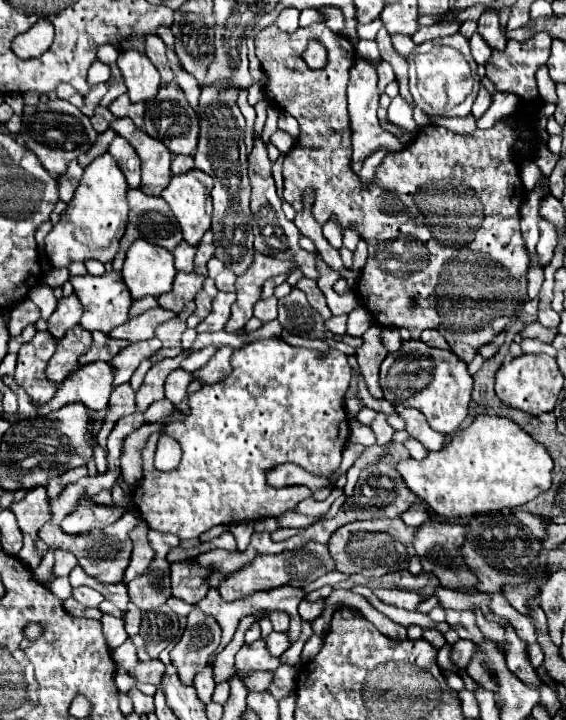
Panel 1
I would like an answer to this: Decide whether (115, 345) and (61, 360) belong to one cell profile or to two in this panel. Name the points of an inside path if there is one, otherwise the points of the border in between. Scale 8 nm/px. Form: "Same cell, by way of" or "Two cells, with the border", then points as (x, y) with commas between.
Two cells, with the border (81, 366), (79, 362), (80, 355), (83, 355), (86, 351), (88, 351), (89, 346), (91, 346), (92, 344), (92, 336), (90, 335), (90, 332)

